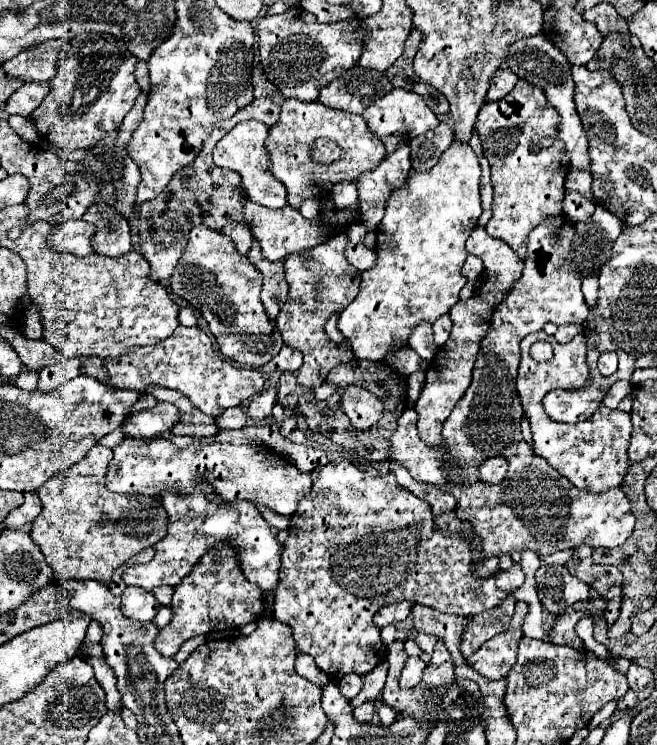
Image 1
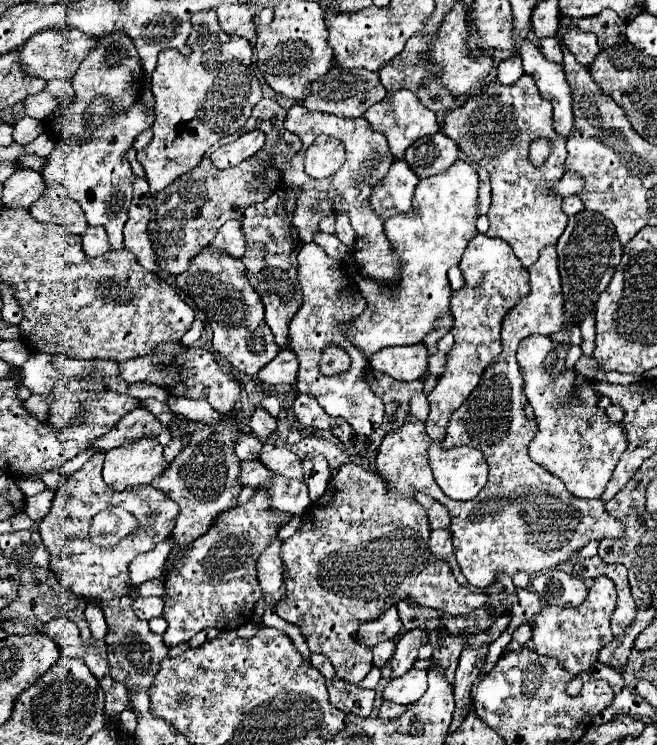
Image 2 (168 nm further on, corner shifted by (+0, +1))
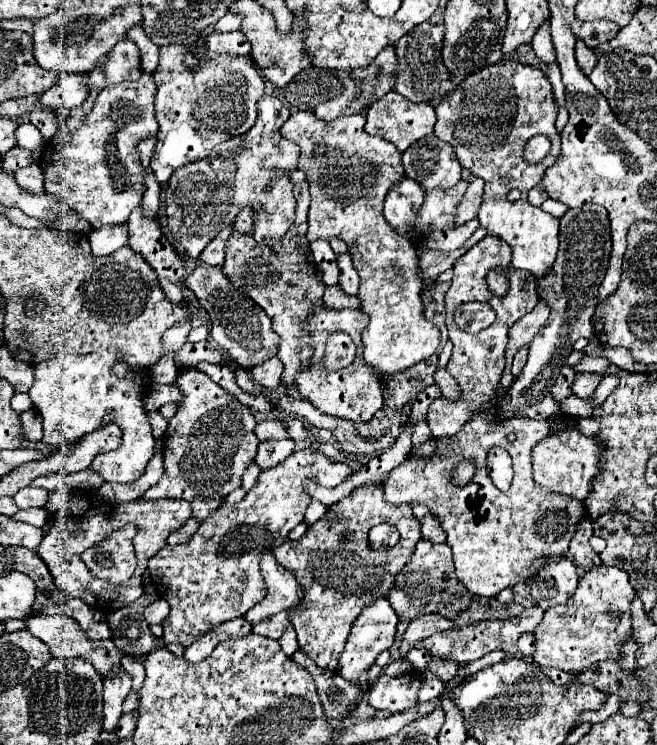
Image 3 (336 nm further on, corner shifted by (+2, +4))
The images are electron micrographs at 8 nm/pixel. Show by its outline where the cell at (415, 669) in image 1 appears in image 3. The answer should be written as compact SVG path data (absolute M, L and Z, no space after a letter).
M408 672L402 676L386 676L382 674L370 684L368 702L376 710L402 712L416 704L416 696L420 690L420 674Z

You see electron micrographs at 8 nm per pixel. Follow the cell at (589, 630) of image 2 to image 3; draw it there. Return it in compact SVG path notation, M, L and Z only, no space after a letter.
M596 566L588 570L566 604L552 606L544 612L542 622L534 630L534 662L540 666L554 666L564 672L584 672L598 660L618 658L620 642L630 636L632 598L634 588L630 586L624 570L614 566Z

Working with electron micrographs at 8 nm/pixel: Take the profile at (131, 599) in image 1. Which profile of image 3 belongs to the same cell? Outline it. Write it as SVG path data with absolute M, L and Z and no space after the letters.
M156 598L150 606L146 606L144 610L144 618L148 624L162 624L162 620L166 618L168 614L168 602L164 598Z

